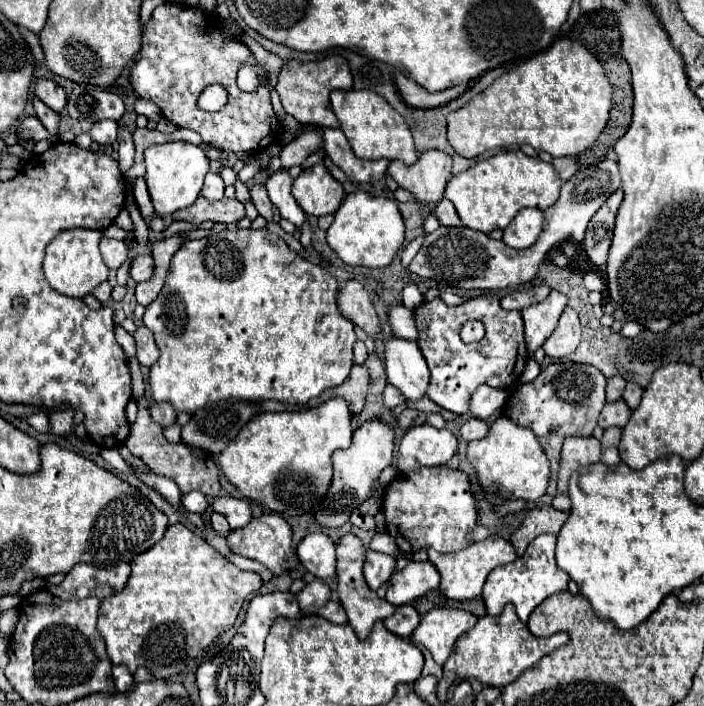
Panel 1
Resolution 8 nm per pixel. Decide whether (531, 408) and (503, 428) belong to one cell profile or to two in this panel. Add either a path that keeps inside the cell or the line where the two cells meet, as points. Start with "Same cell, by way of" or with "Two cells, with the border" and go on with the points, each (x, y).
Two cells, with the border (501, 414), (507, 416), (515, 424), (532, 430), (539, 444), (543, 447), (550, 462), (550, 480), (546, 493)

